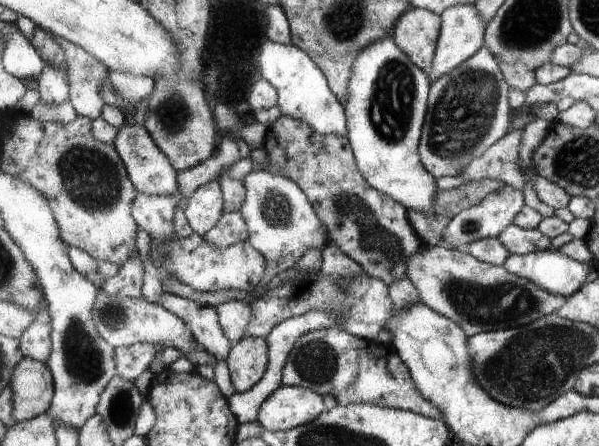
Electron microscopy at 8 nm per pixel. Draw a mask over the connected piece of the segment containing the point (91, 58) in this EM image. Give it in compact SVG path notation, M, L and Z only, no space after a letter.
M55 33L49 35L57 39L69 61L71 103L77 115L99 119L105 107L103 79L105 75L110 75L109 67L83 47L69 43L68 39L57 37Z

